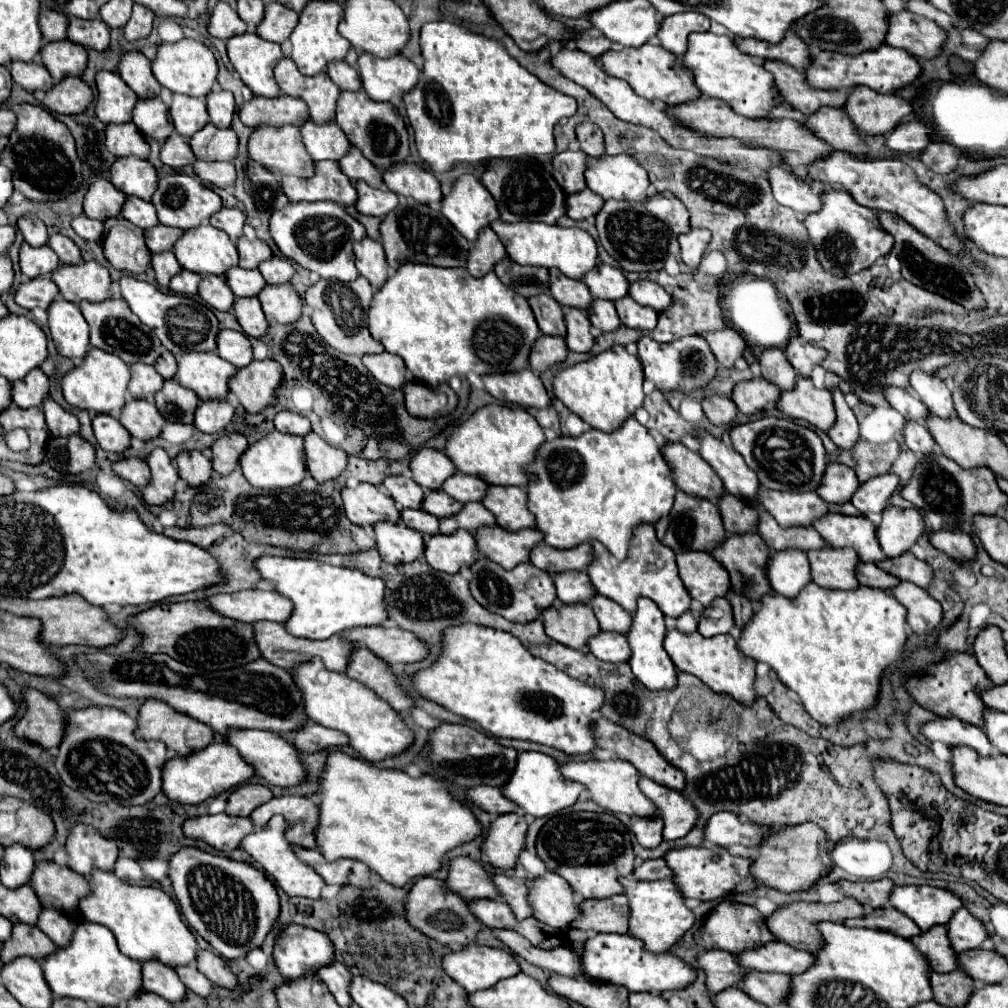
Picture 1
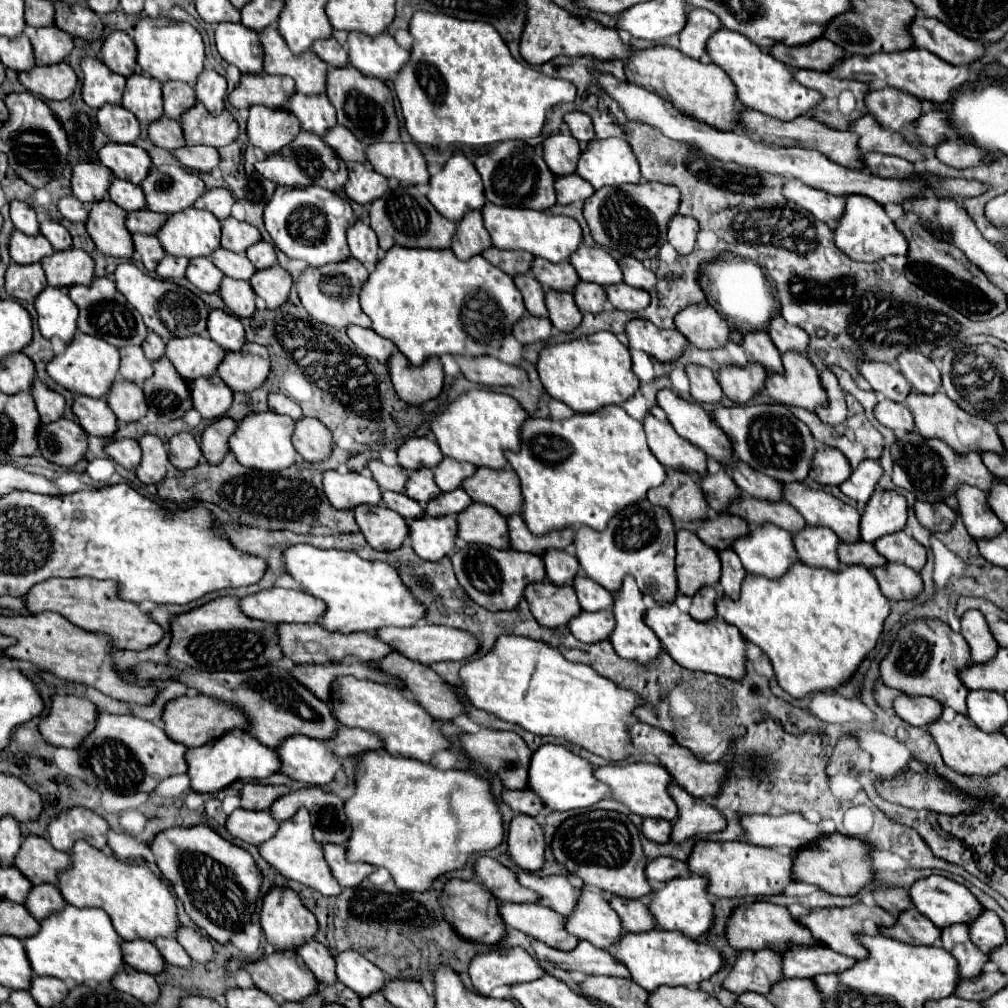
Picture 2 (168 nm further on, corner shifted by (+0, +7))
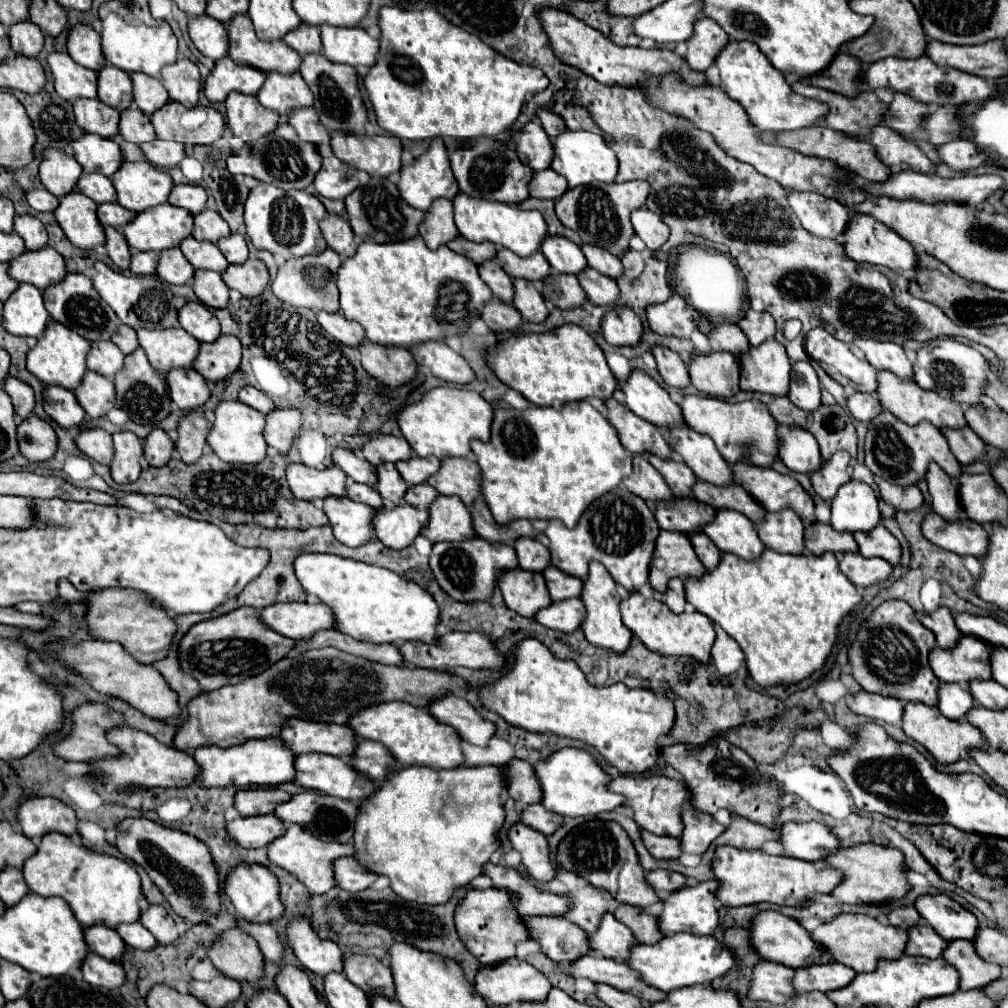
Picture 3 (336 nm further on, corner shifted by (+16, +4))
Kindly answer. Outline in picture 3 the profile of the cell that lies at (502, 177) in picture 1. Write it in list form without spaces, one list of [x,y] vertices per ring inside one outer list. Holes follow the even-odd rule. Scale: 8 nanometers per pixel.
[[[478,138],[472,148],[456,150],[450,158],[452,172],[458,180],[460,192],[472,198],[484,198],[504,204],[520,204],[528,198],[528,184],[532,170],[518,160],[518,154],[510,150],[504,142],[492,138]]]

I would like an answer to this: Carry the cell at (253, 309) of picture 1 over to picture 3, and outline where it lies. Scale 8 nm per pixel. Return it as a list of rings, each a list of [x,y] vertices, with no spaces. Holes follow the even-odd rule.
[[[196,270],[194,274],[194,292],[198,300],[210,308],[226,308],[230,288],[224,284],[222,276],[212,270]]]

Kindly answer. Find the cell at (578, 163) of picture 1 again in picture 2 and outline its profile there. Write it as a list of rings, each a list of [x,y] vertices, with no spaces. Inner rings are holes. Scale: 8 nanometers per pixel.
[[[562,127],[558,133],[552,133],[542,141],[542,157],[554,175],[566,175],[576,169],[576,161],[580,159],[580,145]]]

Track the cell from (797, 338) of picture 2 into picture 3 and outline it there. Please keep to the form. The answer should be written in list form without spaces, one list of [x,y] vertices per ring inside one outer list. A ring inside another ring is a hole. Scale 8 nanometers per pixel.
[[[752,308],[744,312],[744,316],[738,320],[738,326],[748,336],[752,346],[760,346],[762,342],[774,338],[776,334],[774,318],[768,312],[756,312]]]

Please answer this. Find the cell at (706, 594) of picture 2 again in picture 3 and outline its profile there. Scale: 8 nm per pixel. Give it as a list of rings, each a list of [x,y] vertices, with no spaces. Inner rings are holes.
[[[672,578],[666,590],[666,606],[676,612],[682,614],[684,606],[686,606],[686,592],[684,592],[684,580],[680,578]]]

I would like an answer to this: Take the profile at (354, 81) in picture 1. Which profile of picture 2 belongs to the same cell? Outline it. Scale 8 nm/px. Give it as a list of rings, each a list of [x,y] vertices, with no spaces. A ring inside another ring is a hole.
[[[334,37],[314,41],[312,51],[320,59],[324,59],[330,67],[344,67],[344,65],[348,65],[348,53],[346,53],[346,49]]]

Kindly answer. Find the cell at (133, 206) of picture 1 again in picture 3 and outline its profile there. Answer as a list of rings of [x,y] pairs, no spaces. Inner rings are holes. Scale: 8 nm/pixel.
[[[84,174],[78,180],[78,190],[92,198],[96,204],[116,202],[116,188],[108,176],[100,174]]]

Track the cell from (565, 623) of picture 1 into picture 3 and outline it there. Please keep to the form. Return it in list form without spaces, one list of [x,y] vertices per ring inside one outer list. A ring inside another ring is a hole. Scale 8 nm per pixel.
[[[522,568],[502,574],[498,588],[502,590],[506,606],[524,618],[534,618],[540,608],[548,608],[552,604],[544,576]]]

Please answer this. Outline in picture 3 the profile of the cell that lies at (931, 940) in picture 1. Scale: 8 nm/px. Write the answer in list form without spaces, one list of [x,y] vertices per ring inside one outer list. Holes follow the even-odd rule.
[[[952,940],[952,942],[948,942],[948,948],[944,948],[944,960],[958,970],[958,974],[960,974],[960,990],[978,990],[978,988],[984,988],[988,982],[1002,976],[1002,968],[996,966],[996,964],[984,962],[974,952],[974,946],[972,946],[970,940]]]

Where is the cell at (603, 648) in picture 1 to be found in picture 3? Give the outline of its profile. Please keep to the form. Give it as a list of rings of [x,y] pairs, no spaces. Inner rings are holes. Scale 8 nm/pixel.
[[[580,598],[552,602],[550,608],[540,610],[534,618],[546,628],[552,628],[558,632],[574,632],[584,622],[584,602]]]

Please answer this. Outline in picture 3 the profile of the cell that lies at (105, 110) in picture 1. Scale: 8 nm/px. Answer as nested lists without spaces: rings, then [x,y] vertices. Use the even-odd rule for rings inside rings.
[[[52,52],[48,56],[48,64],[60,98],[68,102],[76,102],[78,98],[98,98],[96,72],[76,64],[66,52]]]

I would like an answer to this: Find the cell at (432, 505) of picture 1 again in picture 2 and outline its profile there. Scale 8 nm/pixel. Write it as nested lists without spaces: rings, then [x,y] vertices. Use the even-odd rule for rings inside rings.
[[[430,469],[412,471],[406,481],[406,495],[414,501],[424,501],[424,503],[428,503],[432,497],[438,497],[440,489],[434,483],[432,471]]]

